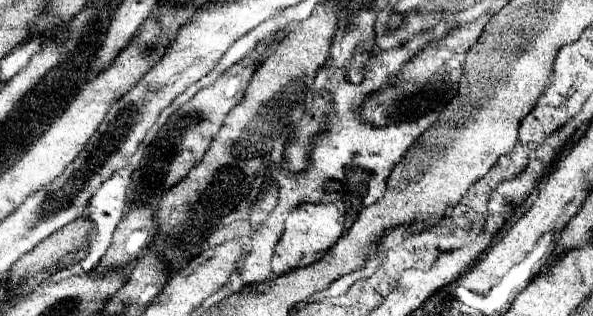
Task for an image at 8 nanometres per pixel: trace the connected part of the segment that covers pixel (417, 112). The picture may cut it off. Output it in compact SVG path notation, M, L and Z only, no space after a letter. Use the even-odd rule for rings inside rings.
M480 16L474 22L458 24L454 26L440 42L430 42L416 54L412 60L408 60L400 70L400 80L396 84L388 84L372 94L368 94L362 100L360 106L360 118L374 126L388 126L396 122L412 122L418 120L430 112L440 112L458 92L460 76L464 70L464 56L466 52L476 44L480 38L484 26L488 24L488 16ZM380 108L380 112L376 112Z

